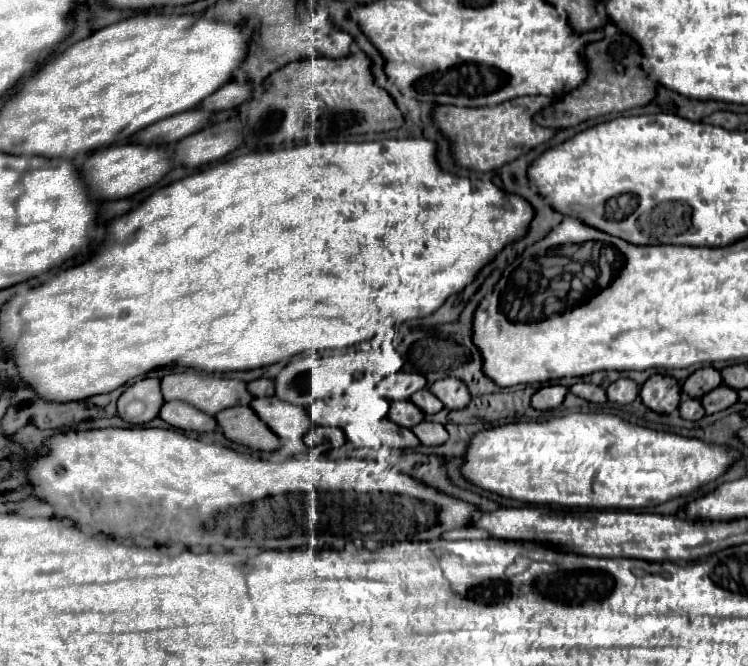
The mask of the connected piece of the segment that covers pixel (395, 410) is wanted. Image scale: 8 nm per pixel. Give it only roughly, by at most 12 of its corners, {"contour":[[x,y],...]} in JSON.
{"contour":[[410,400],[392,402],[388,418],[404,428],[424,420]]}

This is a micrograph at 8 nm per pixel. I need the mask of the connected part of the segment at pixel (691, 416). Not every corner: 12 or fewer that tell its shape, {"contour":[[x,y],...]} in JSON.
{"contour":[[700,400],[680,404],[680,416],[686,420],[700,420],[704,408]]}

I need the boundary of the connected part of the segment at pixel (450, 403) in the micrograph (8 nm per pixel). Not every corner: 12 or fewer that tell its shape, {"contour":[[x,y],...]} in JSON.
{"contour":[[438,380],[430,392],[448,410],[470,402],[470,390],[462,380]]}

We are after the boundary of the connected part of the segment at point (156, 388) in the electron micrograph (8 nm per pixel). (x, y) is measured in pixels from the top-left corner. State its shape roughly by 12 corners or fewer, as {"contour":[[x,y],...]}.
{"contour":[[142,378],[118,398],[118,416],[146,424],[162,404],[160,380]]}

